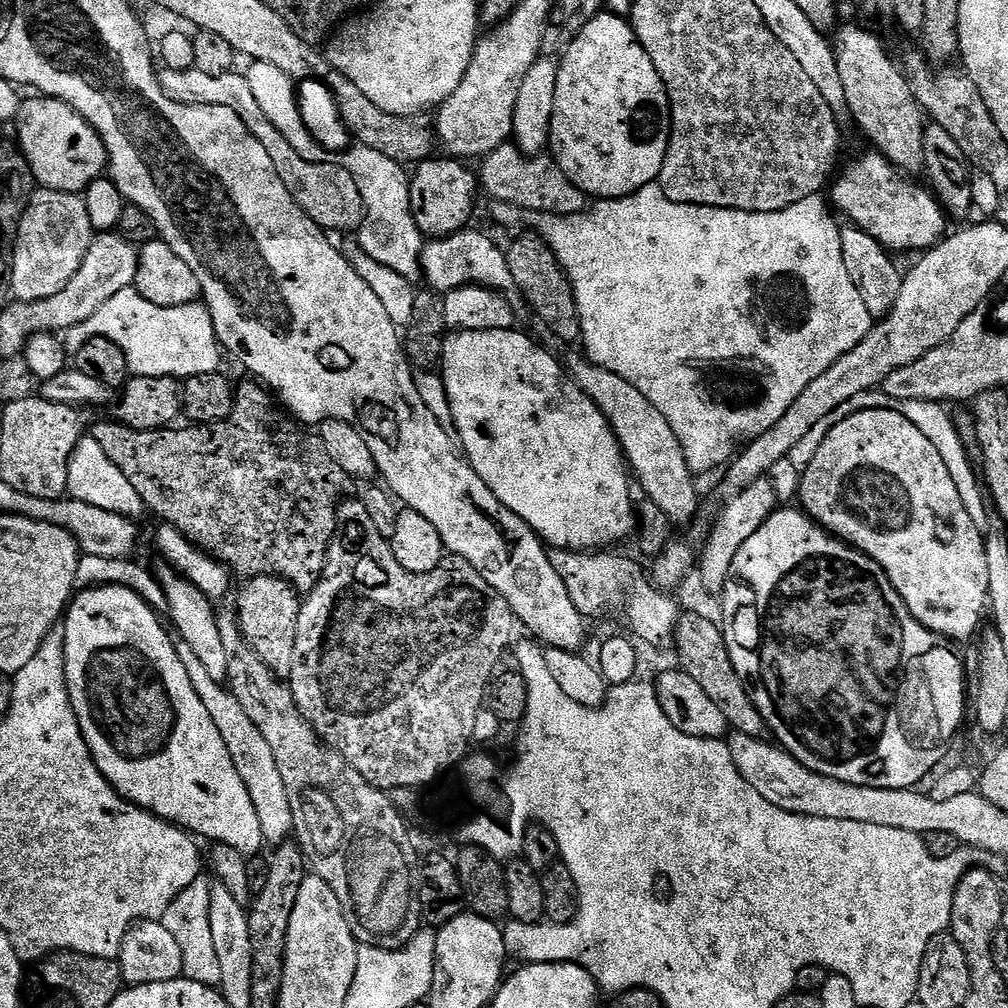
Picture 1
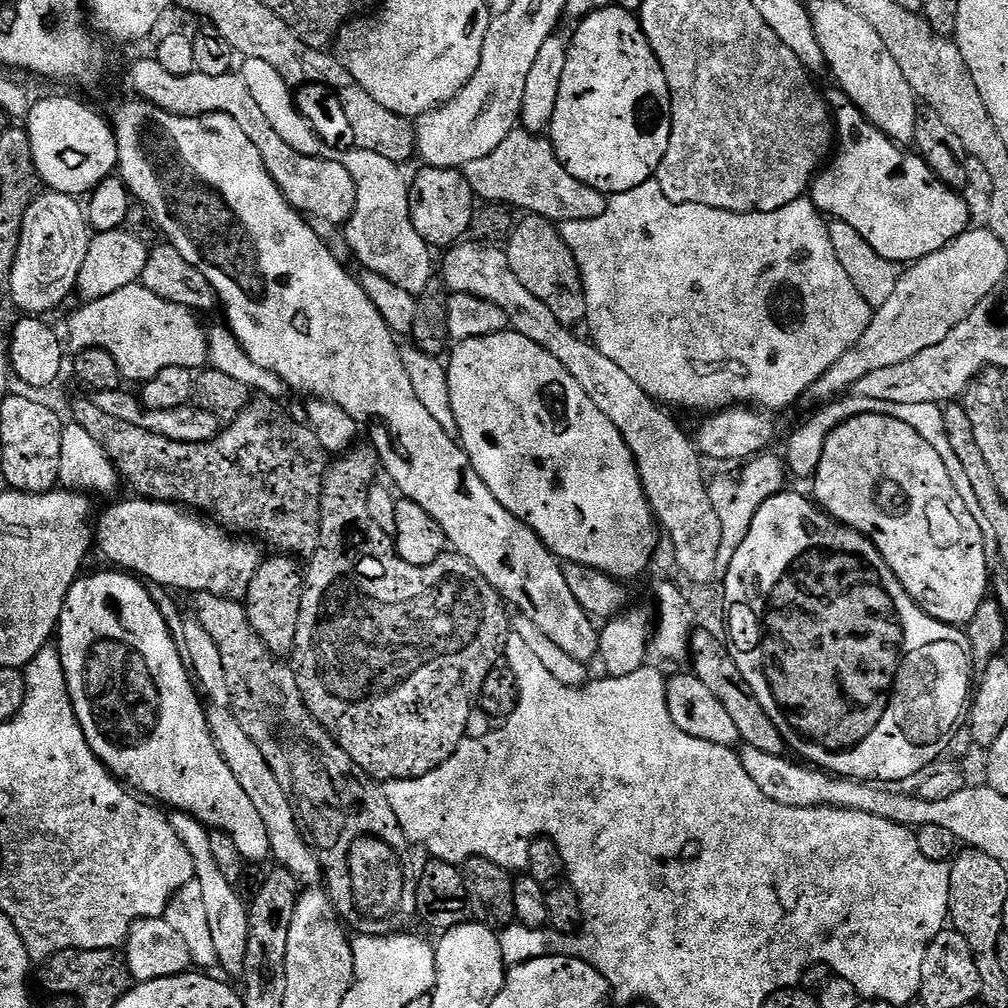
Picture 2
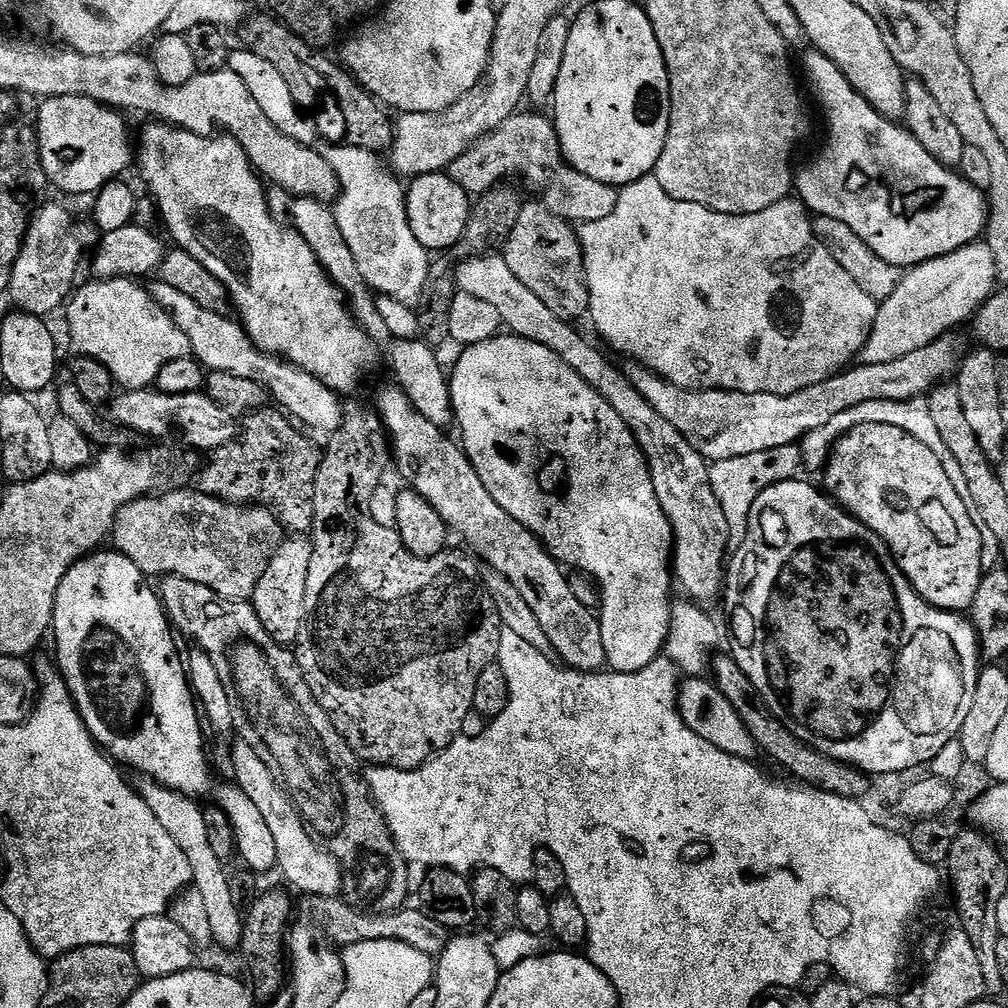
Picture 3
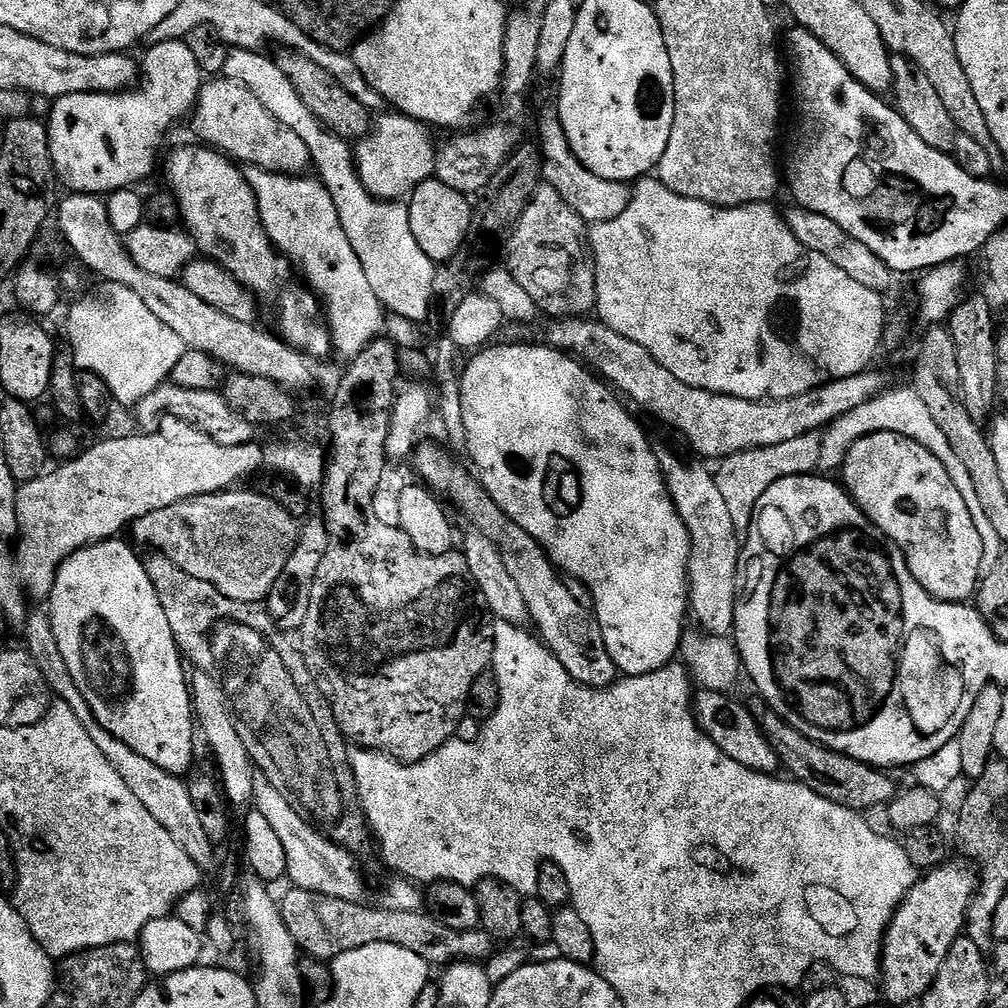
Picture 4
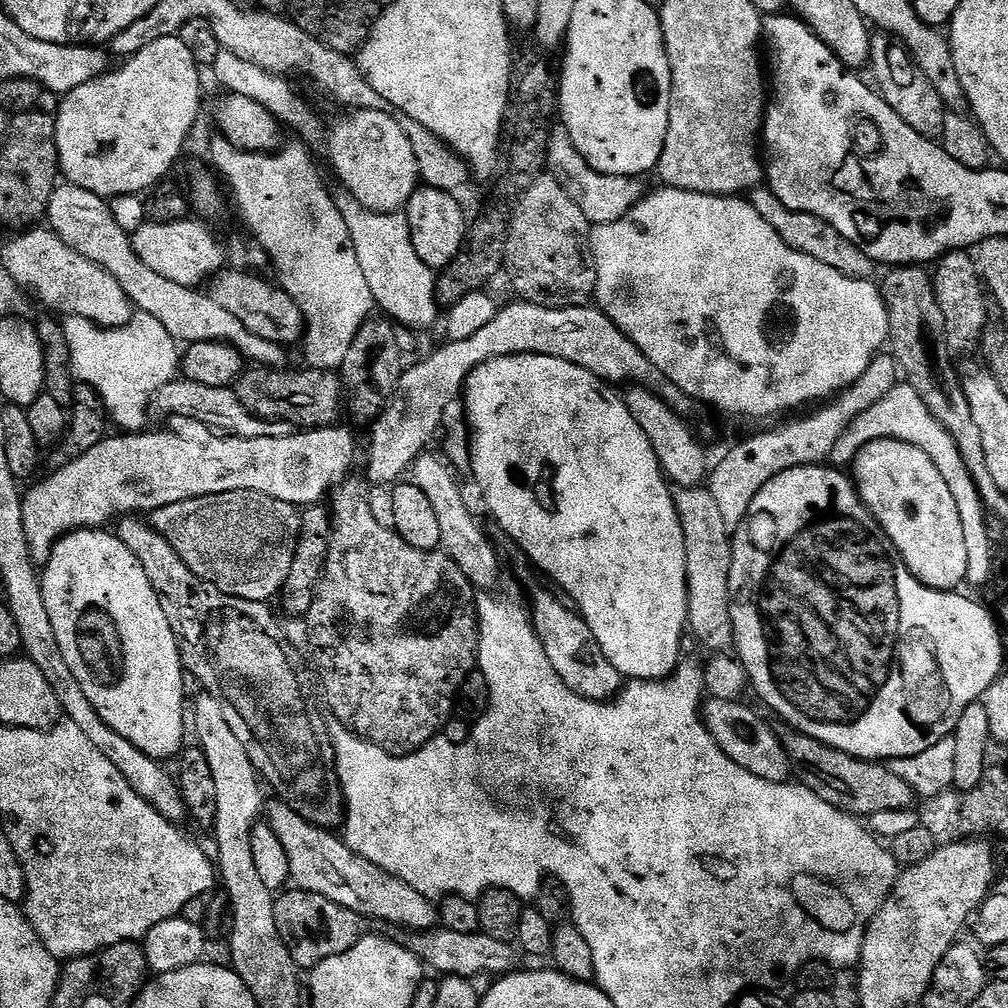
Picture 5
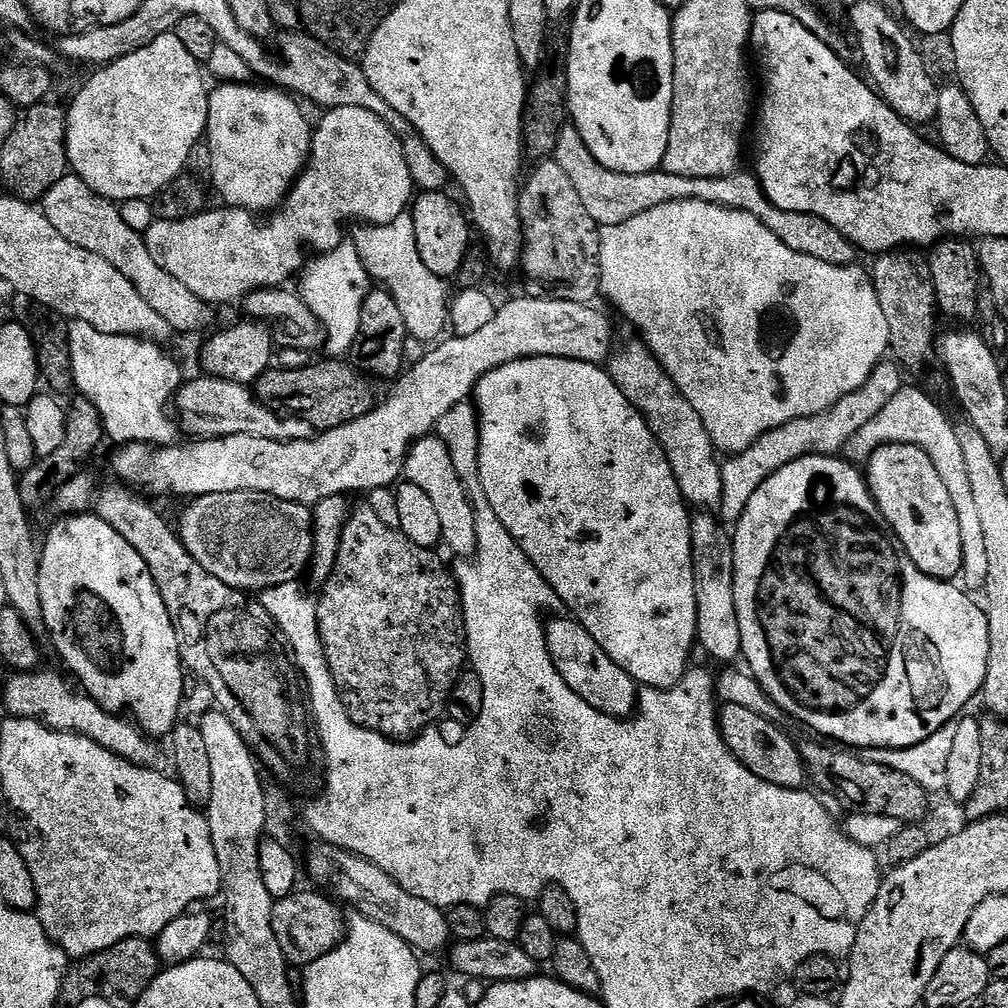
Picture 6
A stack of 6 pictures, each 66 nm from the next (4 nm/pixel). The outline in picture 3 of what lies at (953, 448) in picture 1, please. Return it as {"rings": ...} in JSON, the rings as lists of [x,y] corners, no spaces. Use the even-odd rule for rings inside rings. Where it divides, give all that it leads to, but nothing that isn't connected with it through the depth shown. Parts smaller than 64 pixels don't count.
{"rings":[[[923,399],[899,400],[898,402],[890,400],[866,402],[862,406],[850,406],[850,410],[842,410],[842,414],[834,414],[834,418],[830,418],[830,422],[825,422],[823,426],[818,426],[818,430],[810,430],[810,434],[806,434],[803,440],[800,441],[799,447],[803,460],[803,471],[805,473],[807,471],[816,472],[816,474],[823,473],[835,444],[843,436],[846,436],[850,430],[854,430],[859,424],[866,423],[898,426],[898,430],[906,430],[906,434],[918,438],[918,442],[922,442],[922,446],[930,446],[930,450],[934,450],[934,454],[938,454],[938,462],[942,462],[942,470],[946,470],[946,474],[950,477],[950,486],[954,486],[954,490],[958,490],[958,498],[962,498],[962,502],[966,502],[966,511],[970,514],[970,518],[974,518],[974,526],[978,526],[978,535],[982,537],[982,566],[986,570],[997,567],[1002,560],[998,538],[994,538],[993,532],[988,529],[985,520],[980,517],[977,507],[974,506],[974,501],[960,463],[950,455],[950,449],[946,447],[946,442],[942,442],[927,403]]]}

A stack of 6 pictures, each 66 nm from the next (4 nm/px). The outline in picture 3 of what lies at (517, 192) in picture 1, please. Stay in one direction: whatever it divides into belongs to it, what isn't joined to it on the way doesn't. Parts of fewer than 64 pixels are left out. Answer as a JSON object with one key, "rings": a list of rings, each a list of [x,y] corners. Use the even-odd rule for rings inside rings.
{"rings":[[[517,111],[516,115],[502,122],[502,126],[465,150],[446,169],[448,176],[454,178],[454,182],[458,182],[462,190],[466,190],[472,198],[486,195],[501,182],[521,180],[530,191],[540,195],[537,197],[550,211],[573,226],[602,222],[602,218],[614,214],[614,206],[618,206],[620,197],[619,191],[611,184],[586,178],[586,174],[574,170],[574,166],[570,166],[562,154],[555,123],[549,117],[547,120],[546,117],[539,116],[536,113],[539,111],[524,111]]]}

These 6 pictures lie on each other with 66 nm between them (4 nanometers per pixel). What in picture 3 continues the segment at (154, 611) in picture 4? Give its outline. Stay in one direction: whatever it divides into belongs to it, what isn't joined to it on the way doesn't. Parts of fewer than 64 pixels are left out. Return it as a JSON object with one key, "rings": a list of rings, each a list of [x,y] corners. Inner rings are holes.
{"rings":[[[97,550],[85,556],[84,559],[76,564],[72,564],[58,586],[50,629],[51,635],[53,637],[56,635],[55,663],[63,674],[64,680],[68,683],[72,701],[76,703],[76,709],[80,711],[80,717],[84,719],[85,726],[88,727],[90,734],[96,739],[96,743],[104,749],[105,753],[113,761],[119,762],[121,765],[129,764],[130,767],[137,768],[137,773],[150,776],[162,786],[166,786],[175,792],[180,792],[183,796],[201,798],[200,796],[206,795],[212,788],[212,772],[208,769],[208,756],[204,753],[204,732],[200,729],[202,716],[198,711],[198,705],[188,682],[188,674],[185,661],[182,659],[182,652],[180,656],[179,650],[176,649],[177,637],[174,635],[174,629],[169,621],[168,613],[164,611],[164,605],[157,589],[153,585],[152,588],[148,585],[151,584],[149,577],[145,576],[142,570],[138,570],[138,566],[134,566],[134,562],[130,562],[130,558],[126,558],[115,550],[104,551]]]}

